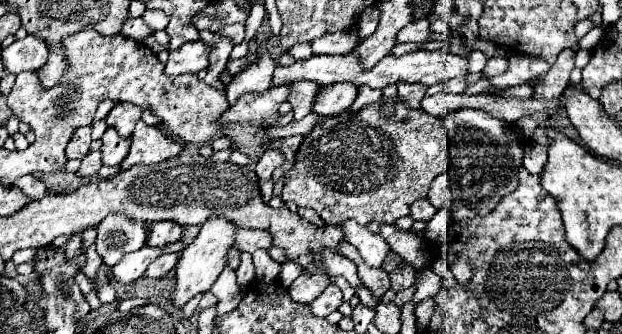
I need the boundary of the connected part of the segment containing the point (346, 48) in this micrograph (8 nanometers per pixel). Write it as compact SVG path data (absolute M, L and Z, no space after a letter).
M347 29L347 31L335 31L335 33L325 33L319 39L311 43L315 55L347 55L355 51L355 47L361 43L361 37L357 31Z

